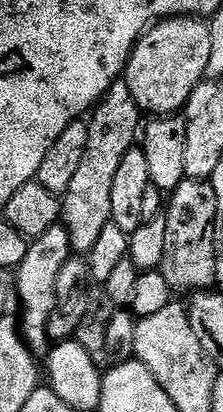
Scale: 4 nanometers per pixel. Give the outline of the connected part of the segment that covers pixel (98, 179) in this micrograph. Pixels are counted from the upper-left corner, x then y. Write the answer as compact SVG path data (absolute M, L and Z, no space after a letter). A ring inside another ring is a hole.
M124 80L114 82L89 115L88 148L84 148L80 169L61 199L61 221L66 227L70 249L75 255L89 255L100 232L104 232L104 228L112 221L112 184L116 180L116 171L120 169L124 156L135 149L143 122L143 111L138 109L136 100L132 100L132 92L128 92L128 84Z

